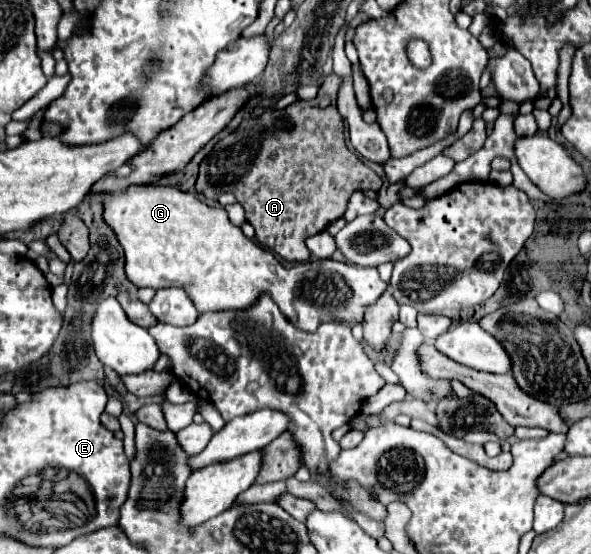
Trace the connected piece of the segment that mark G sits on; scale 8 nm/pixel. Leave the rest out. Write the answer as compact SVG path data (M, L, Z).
M131 184L121 192L109 192L103 200L103 220L115 232L119 244L125 250L125 274L135 286L149 288L165 288L165 284L181 286L189 292L189 298L197 306L199 312L219 312L219 310L237 310L249 308L253 300L261 292L269 292L277 302L281 312L297 324L297 328L305 332L317 330L323 322L339 322L353 326L355 322L363 322L363 312L373 300L381 296L379 288L373 292L371 288L363 288L363 280L371 278L379 284L377 268L353 266L339 260L309 260L305 264L285 268L281 262L265 248L261 248L255 240L249 240L239 226L231 224L227 210L221 206L209 206L205 202L183 202L187 200L187 192L173 186L153 186L153 184Z

